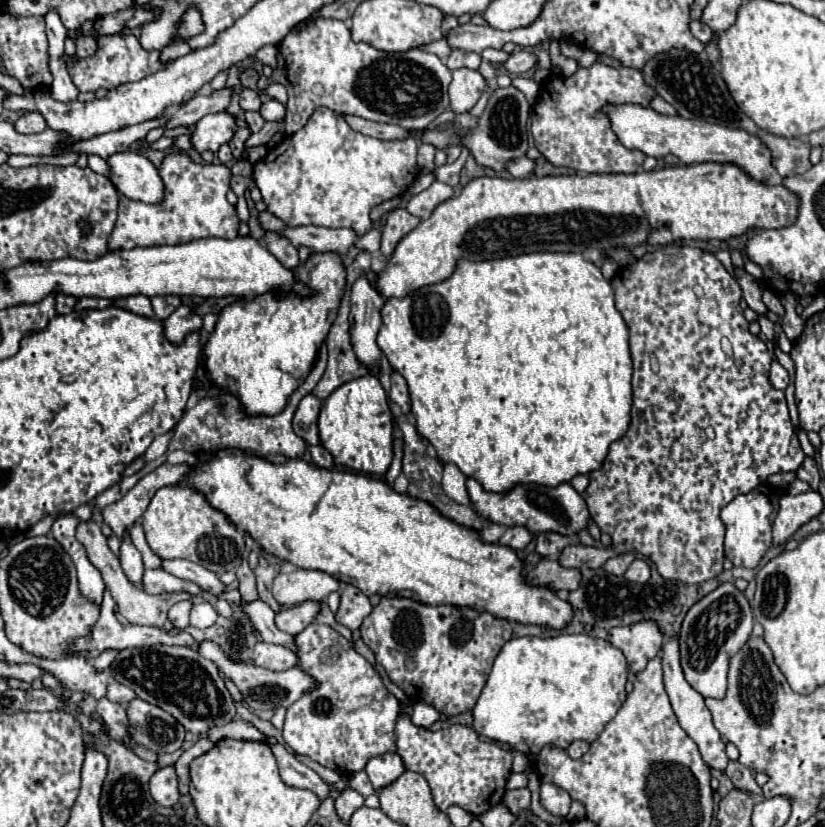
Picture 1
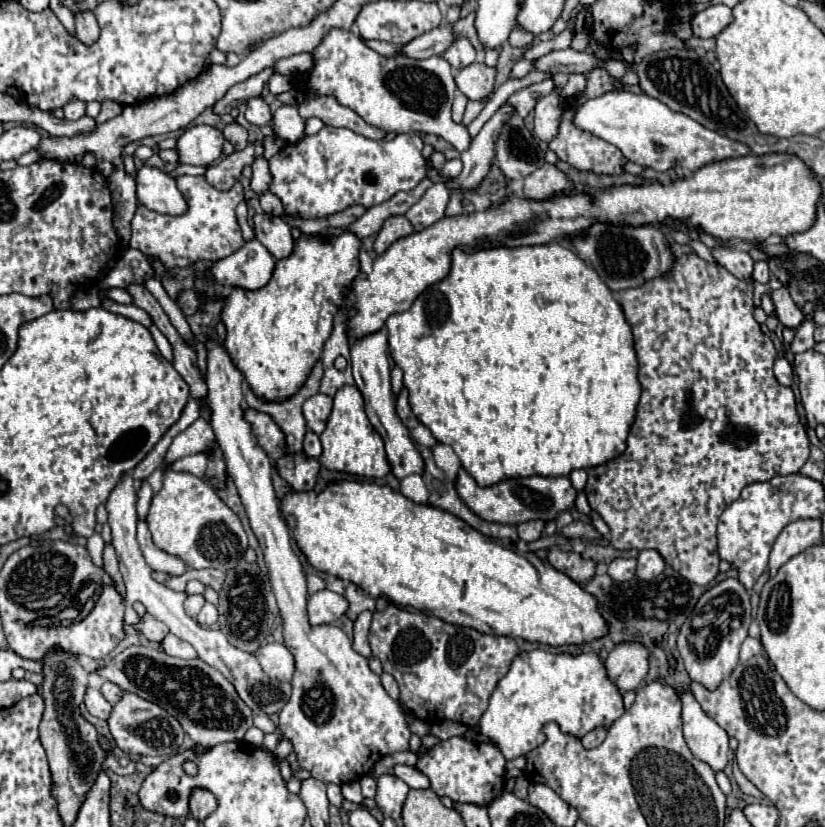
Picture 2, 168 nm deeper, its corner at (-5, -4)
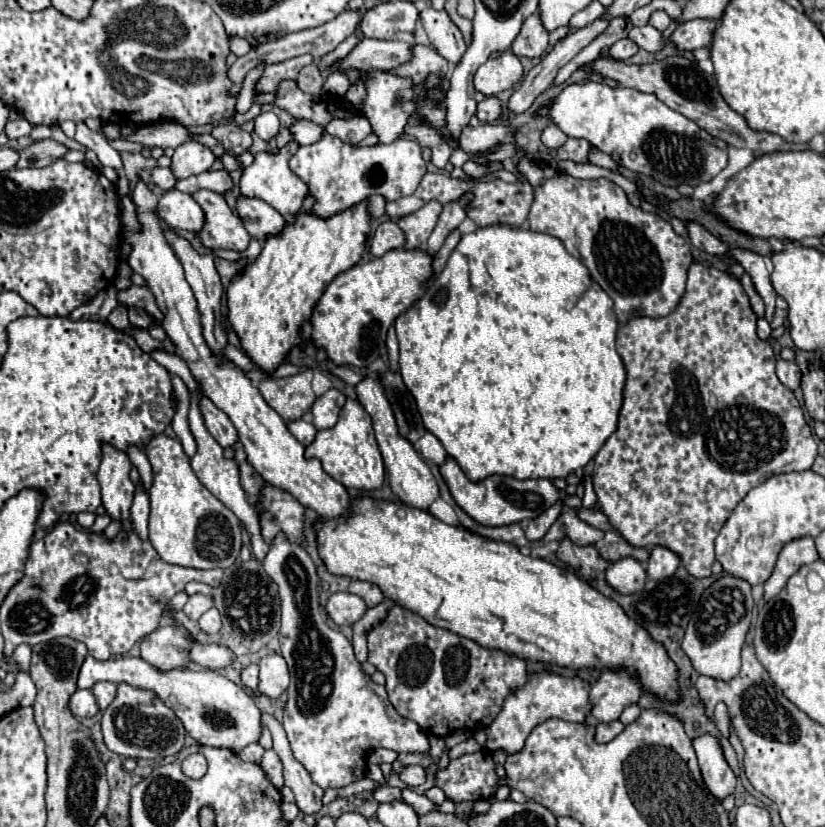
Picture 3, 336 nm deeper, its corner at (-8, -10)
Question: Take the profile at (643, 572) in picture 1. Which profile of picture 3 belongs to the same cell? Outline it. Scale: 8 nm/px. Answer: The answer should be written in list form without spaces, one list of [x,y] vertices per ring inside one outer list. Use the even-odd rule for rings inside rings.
[[[655,547],[651,551],[651,557],[647,561],[647,575],[649,579],[665,579],[665,577],[671,577],[675,573],[675,569],[679,567],[679,557],[665,549],[665,547]]]

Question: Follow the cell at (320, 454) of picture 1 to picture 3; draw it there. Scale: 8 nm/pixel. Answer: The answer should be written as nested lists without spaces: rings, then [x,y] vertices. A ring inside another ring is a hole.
[[[303,419],[289,423],[289,431],[291,431],[293,437],[295,437],[299,443],[303,443],[305,447],[311,445],[311,443],[315,441],[315,435],[317,435],[317,429],[315,429],[311,423],[303,421]]]

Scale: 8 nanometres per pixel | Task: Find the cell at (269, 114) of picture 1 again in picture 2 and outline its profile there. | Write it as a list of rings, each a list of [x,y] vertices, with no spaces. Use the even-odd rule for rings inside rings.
[[[282,105],[272,115],[274,133],[290,143],[296,143],[304,137],[304,119],[298,115],[298,109],[294,105]]]

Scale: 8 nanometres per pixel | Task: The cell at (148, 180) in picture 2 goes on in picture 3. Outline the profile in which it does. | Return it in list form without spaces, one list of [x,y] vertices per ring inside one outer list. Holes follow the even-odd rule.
[[[169,189],[159,197],[157,213],[173,229],[197,233],[203,227],[203,209],[193,201],[191,195],[179,189]]]

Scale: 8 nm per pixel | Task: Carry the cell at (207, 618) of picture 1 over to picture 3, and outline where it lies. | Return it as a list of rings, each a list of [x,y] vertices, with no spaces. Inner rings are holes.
[[[211,607],[207,613],[201,615],[199,625],[201,625],[201,629],[207,631],[207,633],[217,633],[217,631],[221,629],[221,615],[219,615],[219,611],[217,611],[215,607]]]

